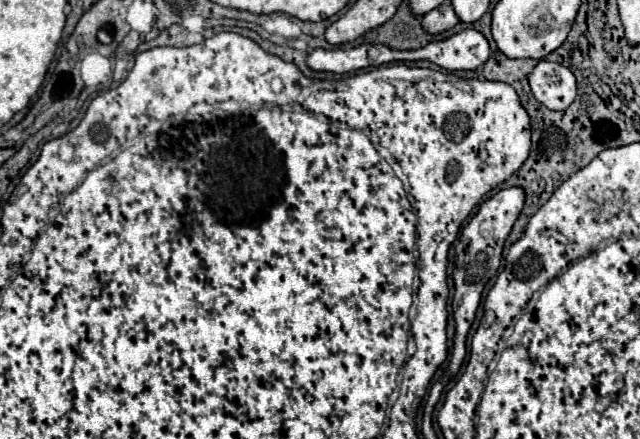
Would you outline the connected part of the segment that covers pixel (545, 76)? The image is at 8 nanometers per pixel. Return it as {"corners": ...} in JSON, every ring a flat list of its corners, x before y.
{"corners":[[540,60,528,80,534,98,550,110,566,110,576,98,576,76,558,62]]}

